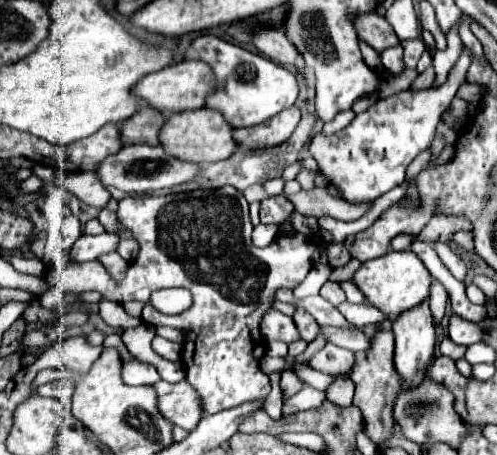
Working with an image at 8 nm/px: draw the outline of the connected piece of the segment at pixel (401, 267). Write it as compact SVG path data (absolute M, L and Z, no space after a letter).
M390 251L378 259L362 263L354 275L354 283L366 295L366 299L392 319L408 309L418 307L430 297L430 279L430 271L414 251Z

